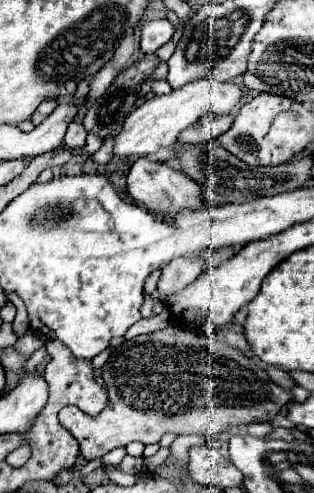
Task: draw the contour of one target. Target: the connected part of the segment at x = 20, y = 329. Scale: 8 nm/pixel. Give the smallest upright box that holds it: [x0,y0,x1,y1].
[13,305,29,337]

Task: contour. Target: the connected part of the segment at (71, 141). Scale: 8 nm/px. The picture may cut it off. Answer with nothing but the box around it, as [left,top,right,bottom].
[65,121,87,149]

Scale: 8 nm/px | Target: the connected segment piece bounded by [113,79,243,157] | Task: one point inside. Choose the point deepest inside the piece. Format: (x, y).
(157, 123)

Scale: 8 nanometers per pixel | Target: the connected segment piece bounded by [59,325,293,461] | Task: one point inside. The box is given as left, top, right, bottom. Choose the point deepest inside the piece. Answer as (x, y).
(173, 381)

